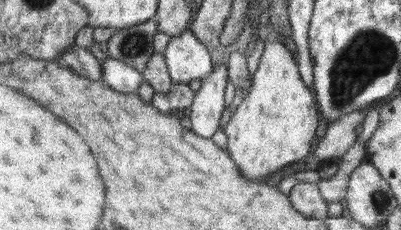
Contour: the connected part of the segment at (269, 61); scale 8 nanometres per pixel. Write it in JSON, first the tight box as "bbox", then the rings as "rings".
{"bbox":[220,38,318,181],"rings":[[[269,38],[264,42],[262,54],[258,62],[256,71],[251,75],[250,88],[248,94],[231,113],[226,124],[221,125],[220,131],[227,137],[225,151],[232,158],[237,167],[237,171],[242,177],[248,180],[260,181],[267,175],[298,161],[304,159],[310,152],[310,147],[314,143],[314,133],[316,133],[316,121],[318,113],[313,92],[310,92],[304,81],[301,80],[297,70],[297,62],[294,60],[293,48],[285,42],[277,42],[274,38]]]}

